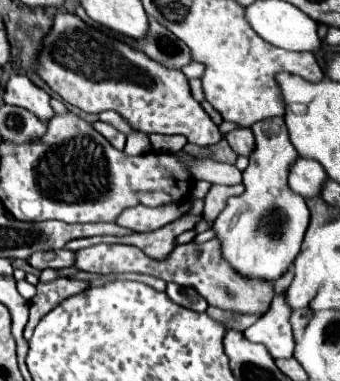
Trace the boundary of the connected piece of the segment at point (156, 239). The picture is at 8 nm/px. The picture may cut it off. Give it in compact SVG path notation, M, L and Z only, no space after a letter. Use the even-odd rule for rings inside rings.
M184 215L178 221L150 231L150 233L130 233L124 237L114 237L114 235L100 235L100 237L88 237L88 239L74 239L66 245L66 249L77 251L80 247L88 245L98 245L98 243L130 243L138 249L142 249L146 255L152 259L166 259L172 249L176 247L176 237L184 231L194 229L194 221L198 221L200 215Z

